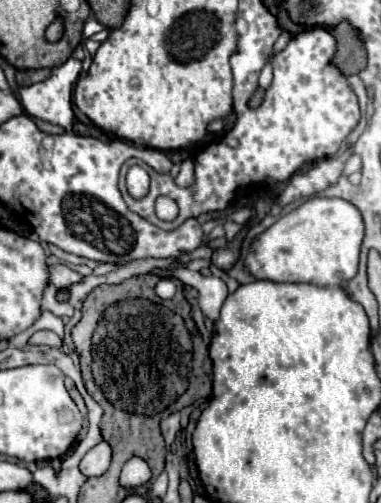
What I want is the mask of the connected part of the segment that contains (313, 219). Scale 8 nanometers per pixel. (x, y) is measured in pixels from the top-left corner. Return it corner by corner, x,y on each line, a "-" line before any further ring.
310,198
256,238
246,270
260,280
340,286
358,272
362,238
362,214
354,204
342,198

